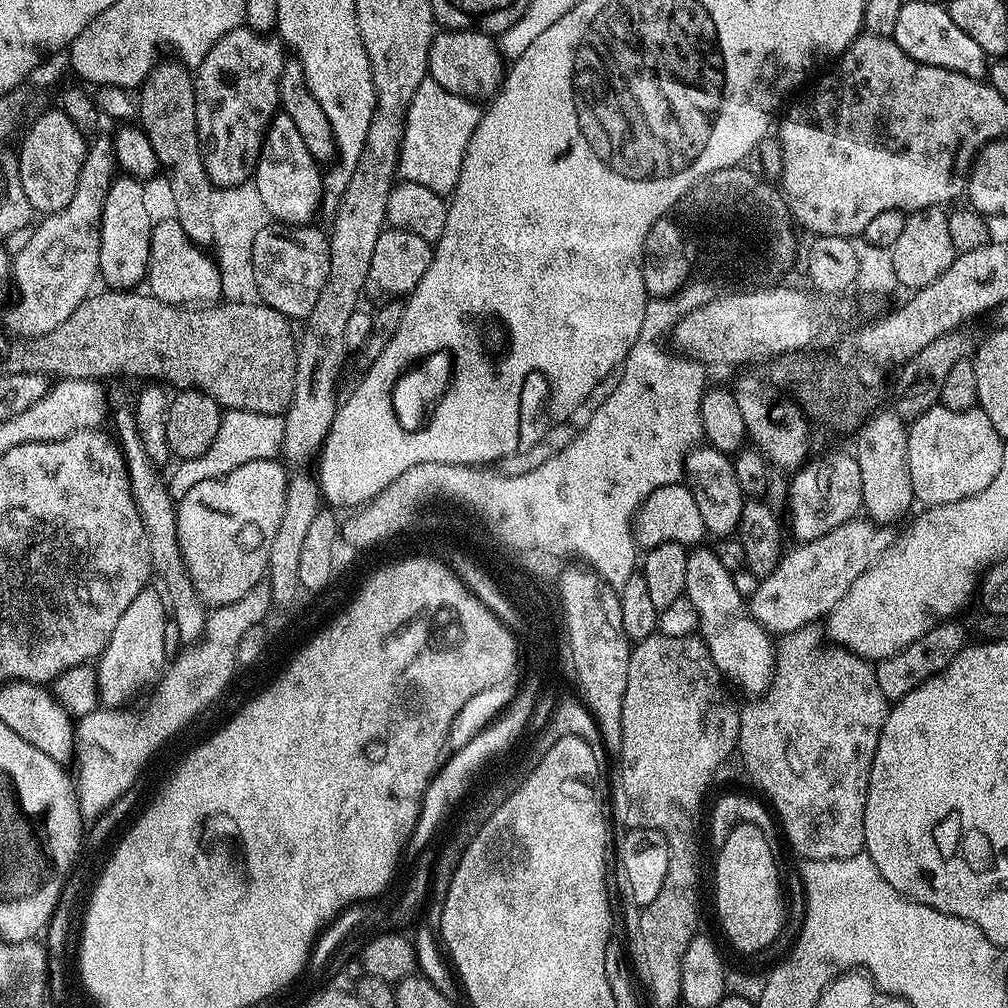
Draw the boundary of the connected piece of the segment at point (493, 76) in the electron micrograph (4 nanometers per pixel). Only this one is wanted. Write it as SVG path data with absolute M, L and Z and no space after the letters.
M444 30L433 36L428 51L428 76L431 83L442 86L442 90L473 102L481 102L480 100L484 99L487 101L499 93L505 75L505 57L497 41L489 33L475 30Z

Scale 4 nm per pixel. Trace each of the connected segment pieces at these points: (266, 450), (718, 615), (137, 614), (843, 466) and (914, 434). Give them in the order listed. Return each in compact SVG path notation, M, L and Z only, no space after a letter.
M225 411L220 417L218 434L206 450L204 456L193 460L180 460L176 473L170 476L170 491L173 497L179 498L189 492L198 482L219 480L238 466L255 460L275 460L284 448L284 418L280 414L269 414L267 411Z
M696 546L689 551L688 561L686 562L686 586L684 587L684 596L692 605L700 619L698 625L699 635L708 648L710 658L720 675L729 683L734 682L742 689L752 694L763 693L764 689L771 684L772 670L774 667L774 640L769 633L764 631L762 625L757 623L752 616L746 614L746 600L738 594L737 587L732 581L733 573L718 562L715 551L711 547L702 548Z
M149 586L135 595L130 606L118 618L118 626L114 626L114 634L110 634L110 642L104 653L98 657L96 685L100 691L100 704L106 708L120 708L127 705L131 696L136 696L151 680L159 681L166 668L166 655L163 650L163 635L166 627L166 601L155 587Z
M851 451L828 452L817 460L809 459L791 477L786 512L792 515L792 532L797 541L817 540L830 534L830 530L857 519L863 506L862 470L858 470L858 462Z
M943 406L926 410L916 420L907 425L908 429L908 465L910 466L910 482L912 494L917 501L921 500L924 506L939 506L958 502L967 496L976 496L998 474L1002 466L1002 454L1006 450L1005 441L990 426L990 418L980 411L979 407L972 408L969 412L955 412Z

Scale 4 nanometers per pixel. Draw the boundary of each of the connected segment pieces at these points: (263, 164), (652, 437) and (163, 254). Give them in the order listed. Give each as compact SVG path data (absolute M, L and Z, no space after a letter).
M276 114L265 130L254 181L271 219L284 226L304 226L320 208L321 165L311 156L293 119Z
M637 342L628 352L628 357L625 358L622 367L619 369L618 376L620 381L616 384L616 389L601 402L596 408L596 413L588 420L588 425L584 429L577 431L572 437L570 446L566 446L566 450L562 450L558 454L554 454L550 459L537 463L537 468L532 468L529 472L520 472L517 476L495 476L494 473L488 472L492 470L485 470L480 466L469 466L466 464L447 464L446 462L426 462L425 464L415 464L410 466L410 470L406 470L398 477L397 480L390 485L384 492L379 494L367 504L359 509L357 516L352 516L348 521L341 523L338 528L338 536L341 541L343 539L352 547L352 550L359 550L363 545L370 545L372 549L380 546L383 540L385 542L393 539L392 528L402 526L409 518L415 514L417 506L425 504L425 501L432 500L433 494L446 494L451 497L457 497L459 501L468 501L472 503L476 509L482 513L484 520L488 521L495 533L499 533L504 541L510 542L510 545L515 547L517 545L532 547L534 543L539 545L539 552L544 550L554 551L555 553L562 553L567 550L575 549L581 552L585 565L596 575L605 580L610 587L619 590L622 586L626 586L626 578L630 578L634 574L635 566L638 564L638 547L636 541L633 540L632 527L630 521L636 515L636 511L643 501L651 494L652 491L658 490L662 486L670 486L671 484L681 483L684 474L684 457L701 443L704 431L702 430L702 418L700 417L700 403L706 391L704 385L704 372L706 372L705 365L701 364L699 360L691 358L679 358L680 360L671 360L662 349L656 344L644 344L645 342Z
M174 218L168 220L157 219L152 226L152 237L150 238L150 254L148 255L148 275L146 277L146 288L151 295L166 304L175 306L204 306L209 302L221 299L219 270L216 261L211 255L203 252L204 249L197 241L187 236L185 230Z

